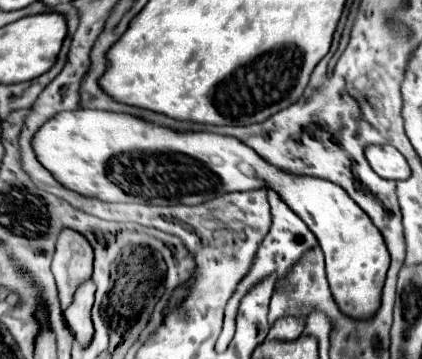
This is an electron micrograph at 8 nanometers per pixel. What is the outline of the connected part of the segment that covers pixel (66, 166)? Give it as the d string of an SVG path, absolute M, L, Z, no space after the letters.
M77 109L77 111L63 111L55 115L55 119L49 119L49 123L45 123L39 129L39 135L35 135L35 155L43 163L43 167L49 167L49 171L65 187L81 195L97 197L101 201L113 201L113 203L199 205L217 195L225 195L233 191L271 189L315 233L325 253L329 287L339 307L343 307L343 311L347 311L347 315L355 319L369 319L379 307L381 289L383 289L385 273L389 267L389 251L383 243L379 229L371 223L367 213L363 213L357 207L357 203L353 203L353 199L339 185L327 179L319 179L319 177L287 173L267 163L263 157L251 151L251 147L247 147L235 137L205 133L205 131L173 131L169 127L145 121L129 113Z

